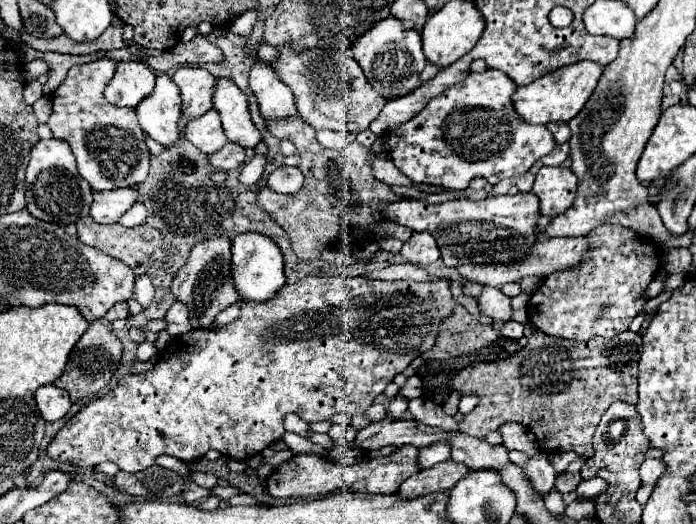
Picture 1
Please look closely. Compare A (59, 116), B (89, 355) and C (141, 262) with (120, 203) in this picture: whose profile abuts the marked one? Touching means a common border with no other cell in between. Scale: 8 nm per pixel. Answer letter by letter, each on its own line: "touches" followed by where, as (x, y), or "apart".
A: touches (114, 189)
B: apart
C: touches (102, 223)

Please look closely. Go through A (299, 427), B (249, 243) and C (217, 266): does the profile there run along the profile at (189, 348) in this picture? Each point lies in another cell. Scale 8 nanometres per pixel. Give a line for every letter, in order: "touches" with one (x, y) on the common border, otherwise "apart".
A: touches (297, 415)
B: touches (265, 300)
C: touches (202, 327)

